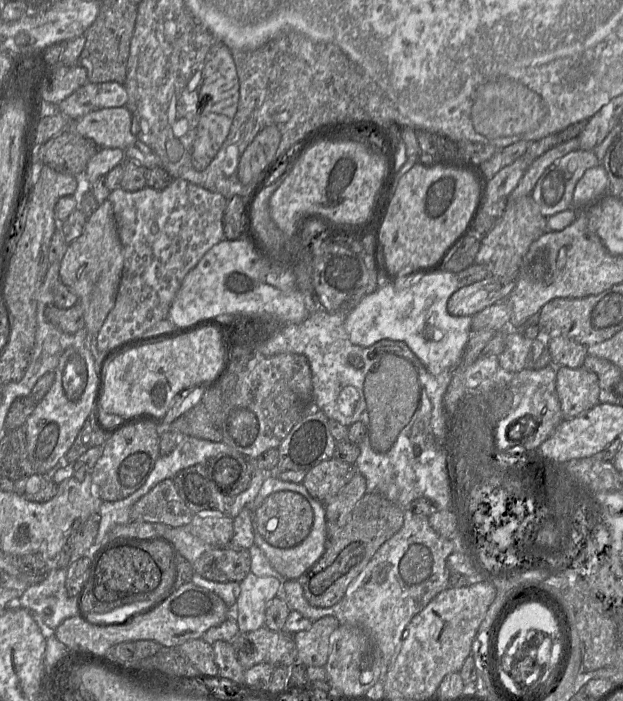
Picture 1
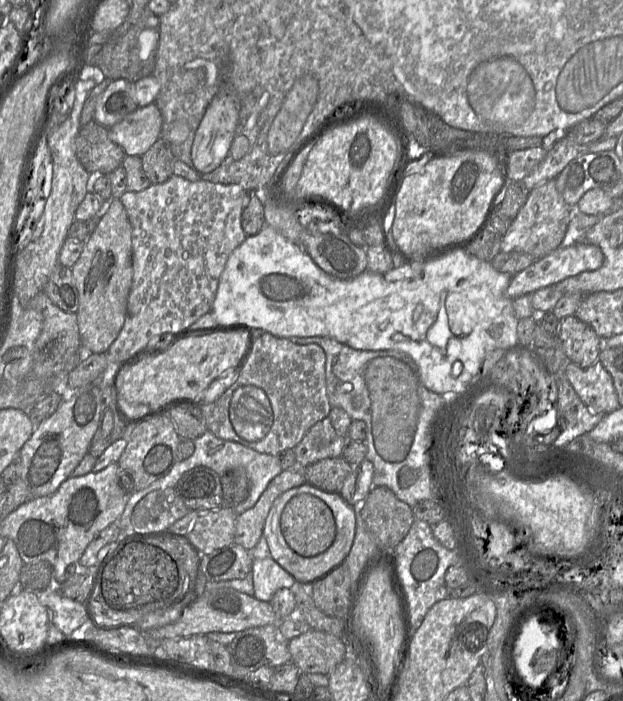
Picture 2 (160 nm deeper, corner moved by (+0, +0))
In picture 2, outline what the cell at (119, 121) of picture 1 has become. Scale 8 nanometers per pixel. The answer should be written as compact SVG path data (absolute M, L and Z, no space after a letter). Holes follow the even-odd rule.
M155 103L138 107L126 115L120 122L108 129L110 139L119 145L126 156L142 156L149 148L161 138L162 116Z

